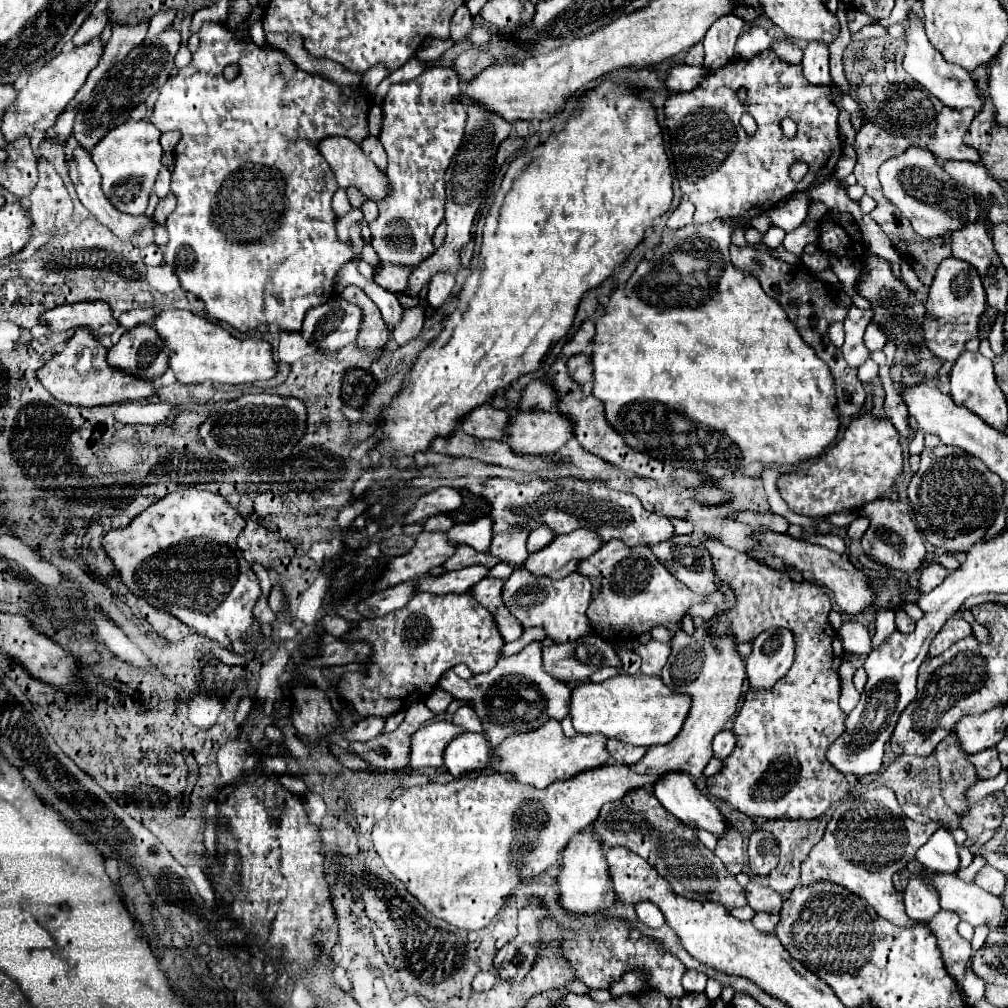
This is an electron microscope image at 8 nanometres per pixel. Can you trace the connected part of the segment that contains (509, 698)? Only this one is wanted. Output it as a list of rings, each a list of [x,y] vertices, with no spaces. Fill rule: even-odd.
[[[540,642],[528,644],[522,652],[510,658],[500,658],[490,672],[476,674],[470,680],[462,680],[452,670],[448,670],[438,680],[438,688],[450,692],[456,700],[468,700],[472,704],[484,724],[484,734],[492,746],[498,746],[506,736],[514,732],[530,732],[550,718],[562,720],[570,712],[568,708],[572,690],[542,670]]]

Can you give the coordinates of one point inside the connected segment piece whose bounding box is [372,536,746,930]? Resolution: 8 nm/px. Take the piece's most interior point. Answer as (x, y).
(462, 848)

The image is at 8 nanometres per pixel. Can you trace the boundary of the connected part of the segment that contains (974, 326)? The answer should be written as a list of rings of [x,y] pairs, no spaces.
[[[946,258],[936,274],[934,282],[928,292],[926,300],[926,314],[924,314],[924,346],[940,360],[956,360],[964,352],[964,344],[978,334],[978,324],[982,314],[986,312],[986,296],[984,286],[974,270],[974,266],[958,260]]]

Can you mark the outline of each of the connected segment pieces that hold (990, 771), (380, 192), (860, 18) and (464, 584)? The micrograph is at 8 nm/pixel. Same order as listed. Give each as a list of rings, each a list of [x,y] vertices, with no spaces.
[[[996,748],[982,750],[982,752],[974,754],[974,756],[970,756],[970,762],[976,766],[980,778],[994,778],[1002,770]]]
[[[330,136],[318,144],[320,154],[330,164],[338,186],[358,188],[374,202],[382,202],[390,194],[390,182],[384,172],[362,152],[362,148],[344,136]]]
[[[856,12],[854,14],[856,18],[852,20],[852,22],[848,22],[848,30],[854,34],[854,32],[858,32],[862,26],[866,26],[866,24],[870,24],[870,22],[874,22],[868,14],[864,14],[864,12]]]
[[[468,566],[450,574],[444,574],[440,578],[422,578],[418,582],[418,592],[432,592],[432,594],[448,594],[448,592],[468,592],[474,584],[478,584],[482,578],[486,578],[490,568],[486,566]]]

